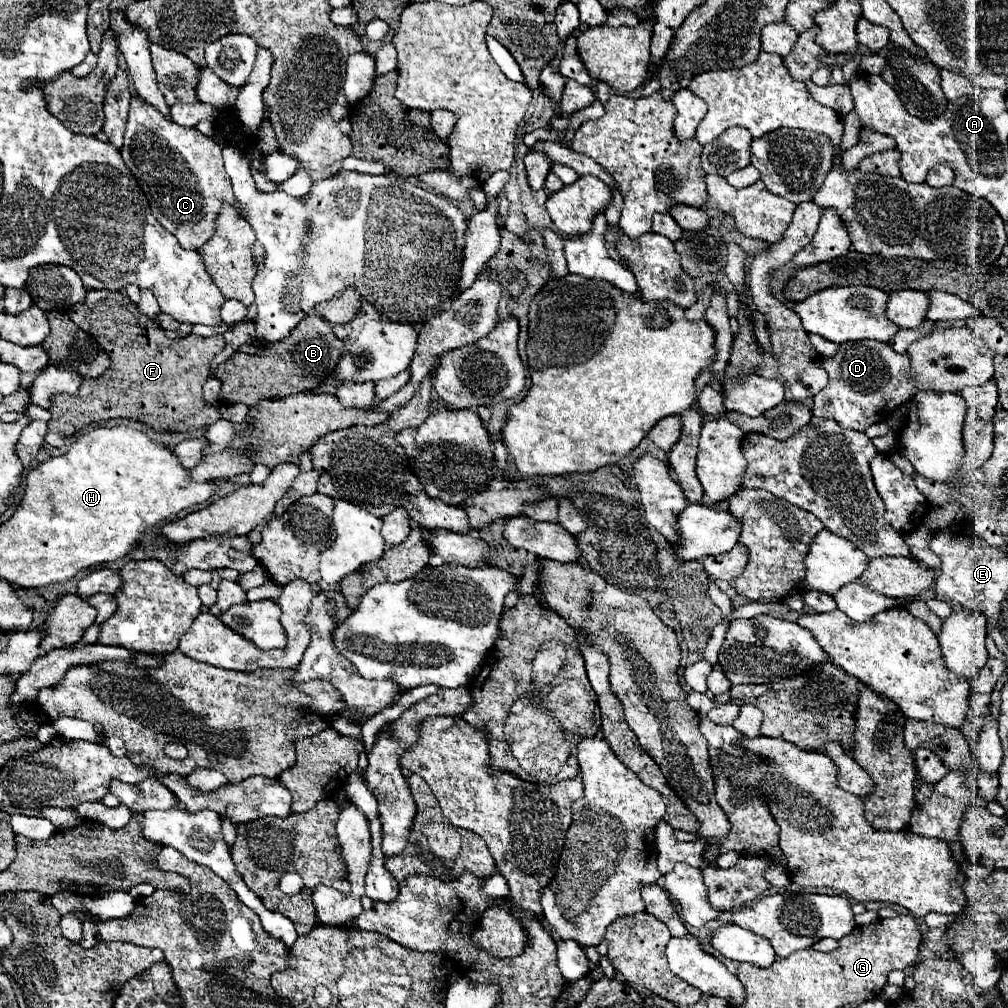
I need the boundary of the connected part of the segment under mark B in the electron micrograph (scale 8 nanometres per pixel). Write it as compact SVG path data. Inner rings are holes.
M310 314L290 332L290 336L286 336L286 340L262 344L258 354L236 352L230 360L220 364L214 372L222 382L220 402L242 402L246 406L256 406L264 398L282 398L298 392L312 392L322 386L334 372L340 354L342 342L332 332L332 326L328 326L328 322L316 314Z

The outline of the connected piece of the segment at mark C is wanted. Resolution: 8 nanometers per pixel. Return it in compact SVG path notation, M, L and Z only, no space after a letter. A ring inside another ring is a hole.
M138 94L130 98L130 114L120 152L146 194L152 216L174 234L186 250L200 248L212 236L214 218L222 204L236 206L220 146L202 136L196 128L178 126L174 120L162 116Z

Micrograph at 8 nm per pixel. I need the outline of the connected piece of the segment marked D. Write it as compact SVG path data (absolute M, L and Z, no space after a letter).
M876 340L840 344L834 356L824 358L824 368L830 374L830 380L826 388L812 398L812 414L820 418L832 418L842 428L852 430L866 430L868 426L882 422L916 394L908 380L908 360L908 354L896 354L890 344Z

